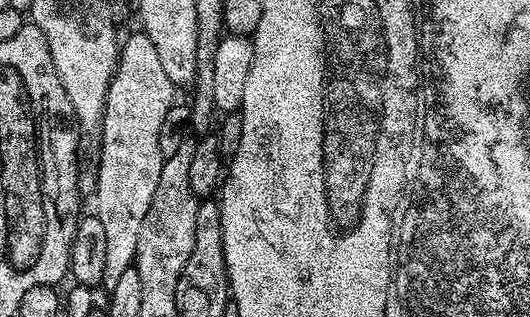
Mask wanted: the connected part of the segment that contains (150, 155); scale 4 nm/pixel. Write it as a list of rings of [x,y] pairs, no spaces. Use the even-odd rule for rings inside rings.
[[[136,31],[125,42],[121,42],[117,52],[116,69],[107,89],[107,99],[104,101],[101,133],[98,142],[100,161],[96,163],[96,200],[95,216],[98,216],[105,230],[106,258],[105,270],[101,284],[110,291],[114,283],[128,268],[133,266],[136,257],[138,234],[142,229],[142,221],[149,211],[153,201],[154,191],[157,190],[158,179],[161,178],[161,169],[165,158],[161,155],[160,135],[164,117],[173,106],[176,86],[169,76],[161,70],[158,53],[147,35]]]

